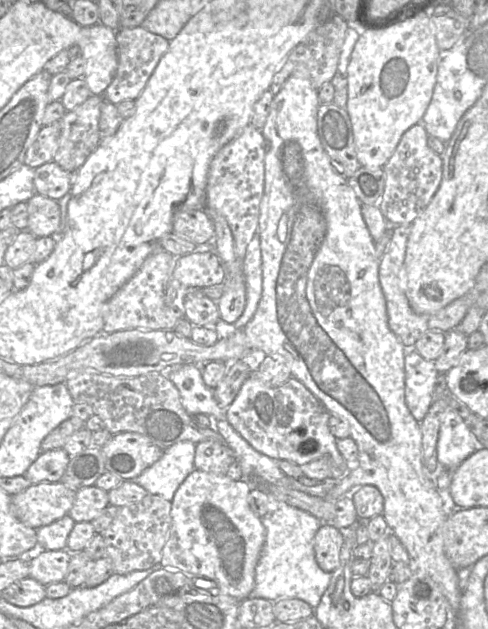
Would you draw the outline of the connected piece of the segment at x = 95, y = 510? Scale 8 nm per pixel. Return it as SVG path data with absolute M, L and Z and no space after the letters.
M96 486L81 488L76 492L74 504L68 516L76 523L91 522L109 505L107 491Z

